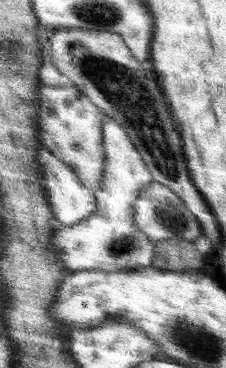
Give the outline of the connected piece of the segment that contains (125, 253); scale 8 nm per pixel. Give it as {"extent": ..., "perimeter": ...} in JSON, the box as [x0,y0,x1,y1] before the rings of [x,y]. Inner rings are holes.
{"extent":[50,114,154,271],"perimeter":[[[104,114],[102,118],[101,134],[103,134],[105,162],[103,178],[100,185],[94,190],[96,198],[95,212],[76,225],[56,230],[52,242],[50,242],[50,249],[56,252],[60,265],[63,265],[64,269],[69,271],[91,270],[91,268],[104,271],[123,271],[123,268],[143,268],[143,266],[149,266],[153,262],[154,244],[144,232],[141,232],[135,226],[132,210],[138,192],[153,181],[152,174],[145,166],[133,142],[125,135],[123,127],[108,114]]]}

